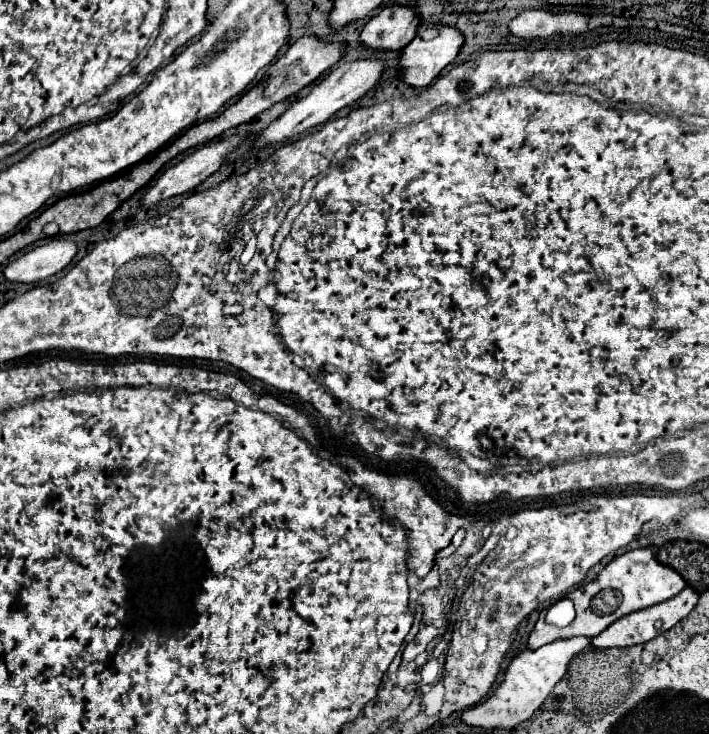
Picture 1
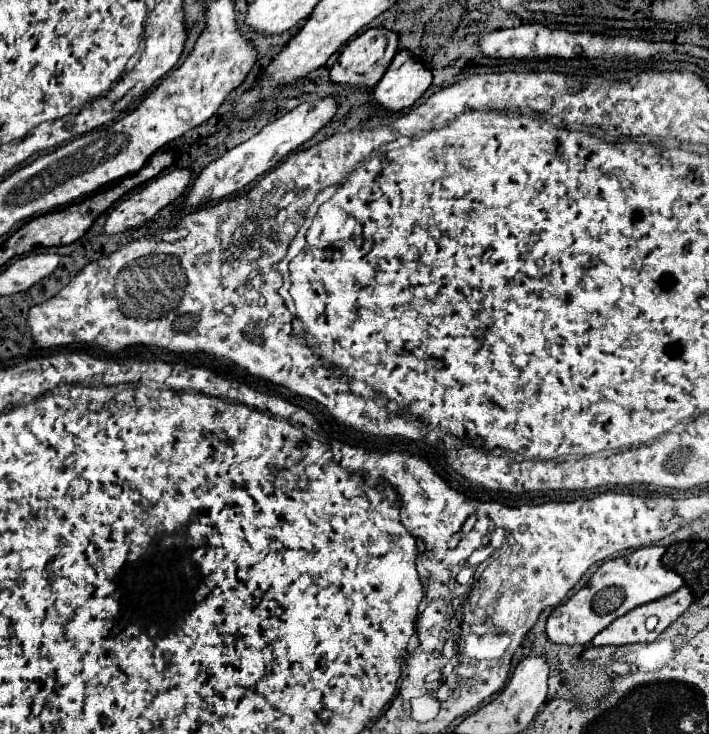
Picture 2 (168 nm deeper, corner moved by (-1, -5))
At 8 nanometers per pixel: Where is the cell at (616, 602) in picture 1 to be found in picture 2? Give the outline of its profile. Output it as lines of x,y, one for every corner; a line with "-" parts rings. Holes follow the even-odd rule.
649,546
631,552
629,556
621,556
615,560
607,560
597,568
591,576
591,590
589,584
575,592
567,602
559,604
547,618
547,636
551,642
557,644
587,644
607,628
613,620
627,614
629,610
663,598
683,586
683,578
673,570
667,570
661,562
665,554
663,546

